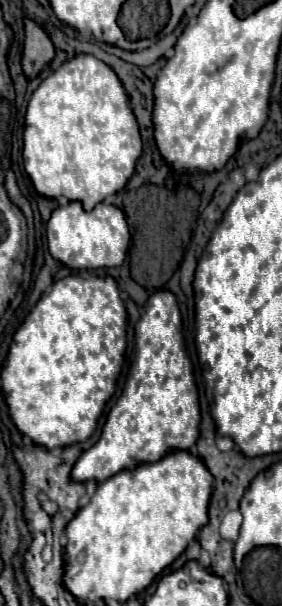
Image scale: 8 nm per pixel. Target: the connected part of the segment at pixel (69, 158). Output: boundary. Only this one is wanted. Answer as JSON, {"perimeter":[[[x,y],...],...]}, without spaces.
{"perimeter":[[[76,55],[50,73],[32,93],[26,109],[24,129],[24,169],[30,175],[36,191],[44,197],[68,197],[80,201],[86,211],[104,201],[108,195],[118,193],[132,177],[138,157],[142,155],[142,137],[136,115],[130,107],[128,93],[104,61],[94,55]]]}

